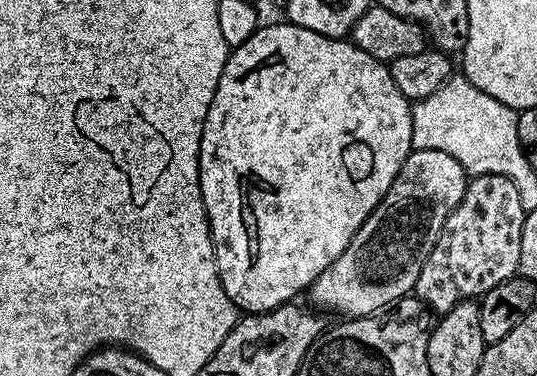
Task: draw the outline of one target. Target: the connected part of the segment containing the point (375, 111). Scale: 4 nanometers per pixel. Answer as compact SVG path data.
M291 22L283 23L268 24L265 28L264 25L257 27L256 32L250 34L250 38L246 38L246 42L242 42L229 51L228 61L222 70L222 78L218 78L218 90L214 90L214 98L210 102L210 110L206 114L206 122L202 126L202 138L200 139L200 189L204 199L204 209L208 215L208 229L212 235L212 245L214 246L222 290L226 290L230 302L234 302L237 310L244 314L274 311L276 308L295 301L299 292L307 293L311 289L312 283L318 278L318 274L322 274L322 270L329 268L338 258L338 254L342 254L342 250L346 250L346 246L350 246L350 238L354 238L354 234L362 226L362 222L366 222L366 218L376 209L378 202L382 202L382 198L390 190L394 178L398 178L398 170L402 170L406 158L414 150L412 147L412 104L402 94L402 90L398 90L398 86L392 77L391 67L385 61L370 58L370 54L366 54L366 50L362 50L358 45L353 44L351 39L323 36L314 30L306 30L302 26Z

